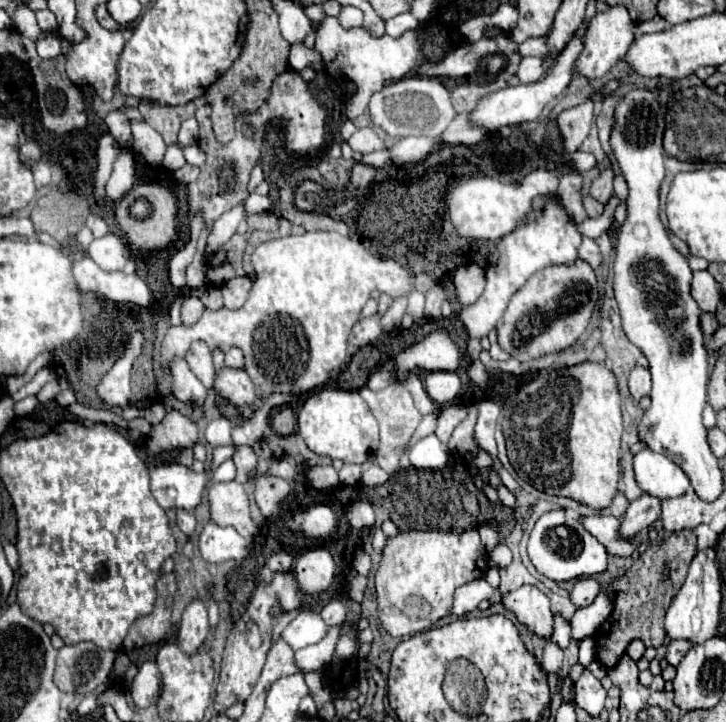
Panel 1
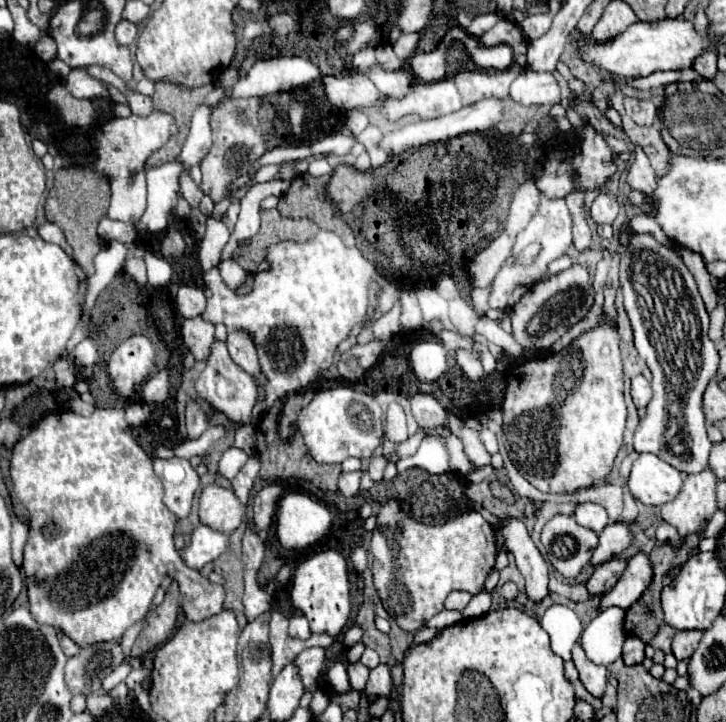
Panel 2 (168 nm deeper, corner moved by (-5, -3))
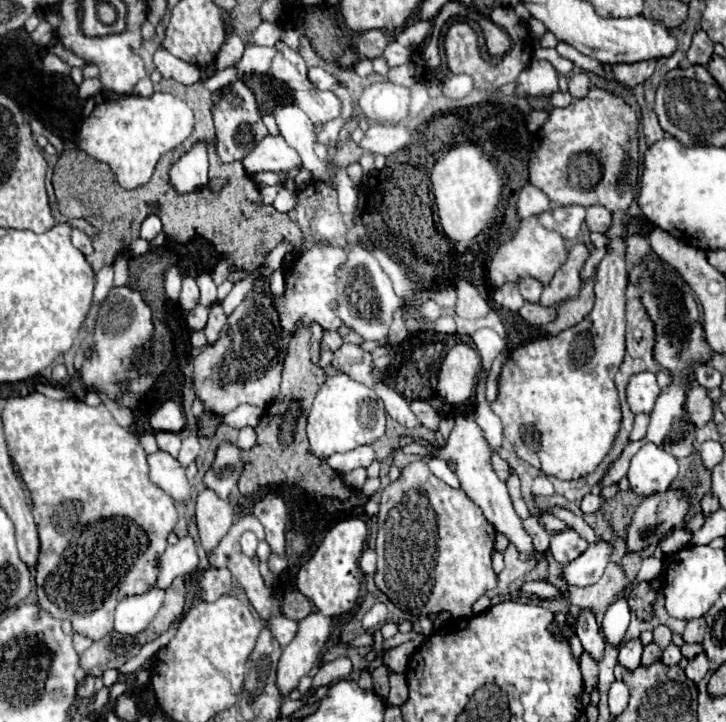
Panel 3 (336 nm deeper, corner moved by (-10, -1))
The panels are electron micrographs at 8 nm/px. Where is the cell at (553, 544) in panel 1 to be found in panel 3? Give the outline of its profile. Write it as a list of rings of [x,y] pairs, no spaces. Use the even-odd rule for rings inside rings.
[[[564,529],[564,531],[552,533],[550,553],[558,563],[568,565],[570,561],[578,559],[588,549],[588,545],[590,543],[586,539],[582,539],[574,529]]]

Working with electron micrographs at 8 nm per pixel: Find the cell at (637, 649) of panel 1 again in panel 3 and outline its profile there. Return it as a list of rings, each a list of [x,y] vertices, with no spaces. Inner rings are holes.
[[[630,639],[626,641],[622,647],[620,647],[620,655],[618,655],[618,663],[624,665],[626,669],[636,669],[640,665],[640,657],[642,657],[642,651],[644,651],[644,645],[640,639]]]

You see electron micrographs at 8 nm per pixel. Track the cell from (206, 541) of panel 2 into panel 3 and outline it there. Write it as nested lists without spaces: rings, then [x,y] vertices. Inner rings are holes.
[[[192,537],[180,539],[176,545],[170,545],[160,557],[160,579],[156,587],[166,589],[176,577],[186,577],[198,571],[200,569],[198,563],[200,559],[198,559],[194,539]]]

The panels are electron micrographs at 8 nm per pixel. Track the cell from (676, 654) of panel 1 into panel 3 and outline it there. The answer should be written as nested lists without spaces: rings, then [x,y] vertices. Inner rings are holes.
[[[704,619],[688,621],[682,639],[684,639],[686,643],[700,643],[700,639],[704,637],[704,627],[706,627],[706,621],[704,621]]]

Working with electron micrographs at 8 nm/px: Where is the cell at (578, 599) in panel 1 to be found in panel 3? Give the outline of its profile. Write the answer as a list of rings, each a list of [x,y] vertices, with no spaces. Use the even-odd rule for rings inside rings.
[[[666,491],[664,495],[646,497],[632,517],[626,537],[626,553],[636,553],[658,543],[668,531],[682,523],[686,511],[688,503],[682,491]]]

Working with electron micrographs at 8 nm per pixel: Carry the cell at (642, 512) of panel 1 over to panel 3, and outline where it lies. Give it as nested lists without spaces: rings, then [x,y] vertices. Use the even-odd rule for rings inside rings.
[[[598,539],[596,543],[590,543],[590,547],[576,561],[572,561],[564,567],[564,571],[562,571],[564,579],[570,585],[578,585],[578,587],[596,583],[600,579],[600,575],[604,573],[612,551],[614,551],[614,547],[606,539]]]

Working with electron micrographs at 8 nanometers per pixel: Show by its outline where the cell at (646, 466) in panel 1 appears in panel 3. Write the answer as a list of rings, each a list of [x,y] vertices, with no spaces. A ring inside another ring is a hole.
[[[652,443],[644,445],[632,457],[628,469],[630,489],[642,497],[668,491],[676,475],[678,475],[676,459]]]

